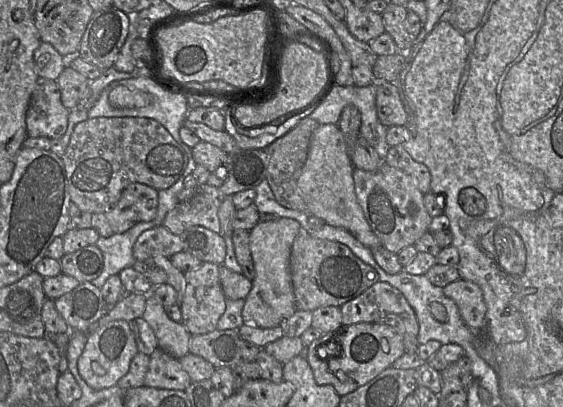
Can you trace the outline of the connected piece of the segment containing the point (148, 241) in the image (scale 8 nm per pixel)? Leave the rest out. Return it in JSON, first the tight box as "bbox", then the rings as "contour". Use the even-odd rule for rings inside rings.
{"bbox":[133,225,183,261],"contour":[[[160,225],[140,234],[133,246],[133,257],[135,261],[149,261],[156,254],[170,258],[181,251],[183,243],[180,236]]]}

